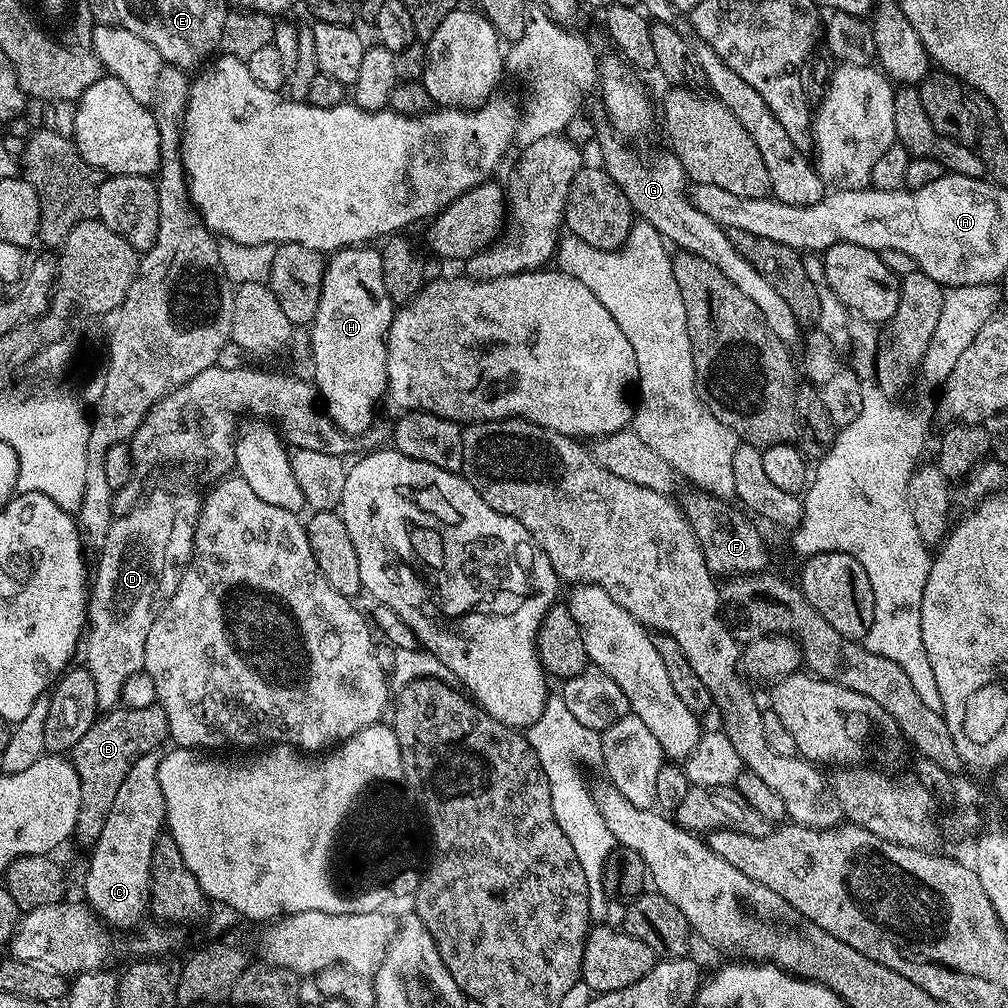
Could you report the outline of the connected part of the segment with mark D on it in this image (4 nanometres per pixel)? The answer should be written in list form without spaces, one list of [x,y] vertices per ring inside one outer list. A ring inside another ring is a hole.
[[[152,492],[145,498],[141,504],[136,504],[129,510],[125,516],[117,515],[109,526],[109,532],[102,539],[99,545],[100,557],[96,560],[96,568],[94,564],[94,575],[90,580],[90,595],[88,598],[88,623],[86,625],[86,641],[82,646],[82,656],[84,652],[83,663],[86,665],[90,678],[94,678],[94,691],[98,693],[98,709],[111,710],[121,703],[124,687],[126,682],[137,672],[144,671],[144,659],[146,658],[146,634],[150,634],[150,626],[154,626],[154,622],[160,616],[160,612],[168,603],[168,599],[174,594],[174,590],[178,586],[181,574],[184,573],[188,566],[189,560],[192,558],[192,547],[194,546],[194,534],[196,533],[196,523],[200,517],[200,506],[202,500],[198,495],[192,492]]]

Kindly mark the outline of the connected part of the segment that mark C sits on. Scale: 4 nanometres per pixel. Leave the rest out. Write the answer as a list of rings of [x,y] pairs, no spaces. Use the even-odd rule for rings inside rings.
[[[159,751],[147,752],[130,766],[126,778],[122,778],[122,786],[118,786],[114,806],[106,814],[106,826],[102,826],[102,834],[98,834],[90,848],[92,857],[84,876],[83,899],[108,926],[132,928],[150,908],[150,854],[154,854],[154,842],[166,824],[162,786],[158,782],[160,757]]]

